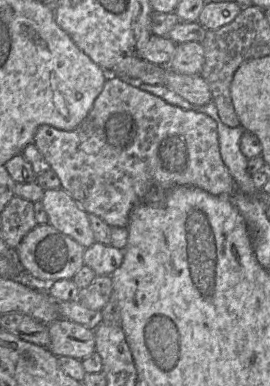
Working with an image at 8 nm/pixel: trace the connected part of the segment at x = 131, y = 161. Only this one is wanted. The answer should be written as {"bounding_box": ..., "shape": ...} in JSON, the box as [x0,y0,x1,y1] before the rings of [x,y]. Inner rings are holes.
{"bounding_box":[33,75,237,227],"shape":[[[108,75],[103,90],[96,98],[88,116],[73,131],[62,131],[49,125],[40,125],[37,128],[33,143],[50,165],[51,170],[58,176],[61,182],[60,188],[70,194],[86,213],[100,217],[111,227],[127,227],[131,210],[136,204],[148,199],[160,199],[167,191],[177,186],[193,186],[214,196],[232,198],[232,195],[237,191],[237,186],[220,155],[216,122],[204,113],[184,110],[178,106],[171,105],[160,97],[134,87],[128,82],[130,81]]]}

